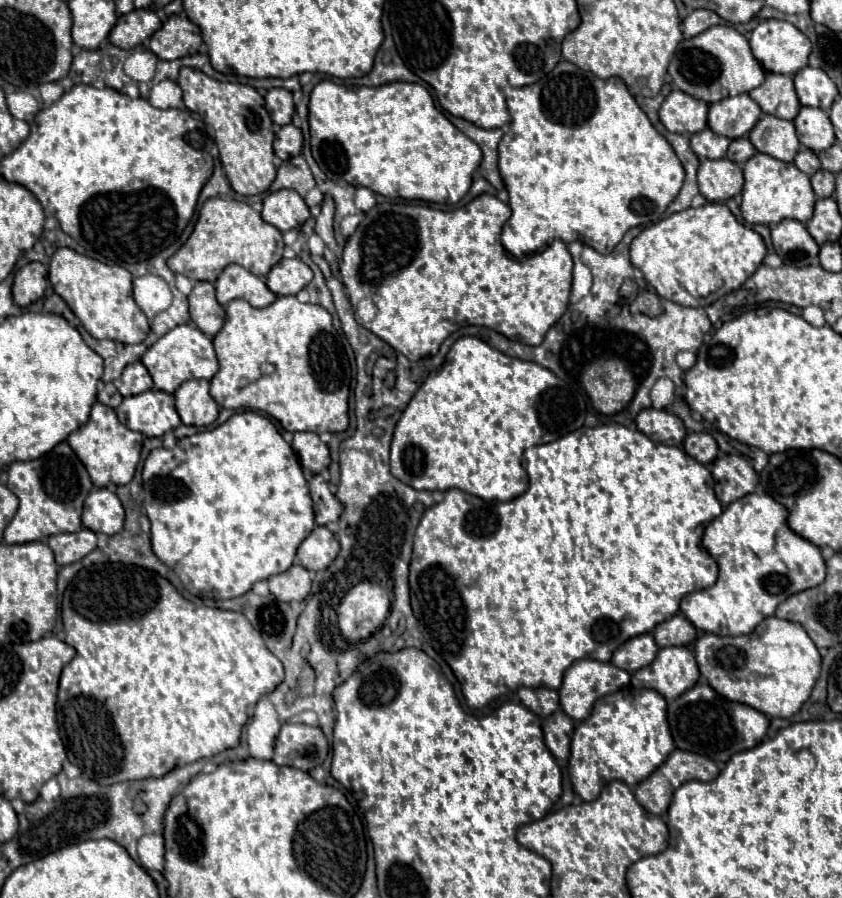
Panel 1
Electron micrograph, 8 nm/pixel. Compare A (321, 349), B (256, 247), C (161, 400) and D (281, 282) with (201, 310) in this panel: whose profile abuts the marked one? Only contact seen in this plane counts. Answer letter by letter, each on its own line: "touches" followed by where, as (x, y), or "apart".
A: touches (223, 323)
B: touches (204, 281)
C: apart
D: apart

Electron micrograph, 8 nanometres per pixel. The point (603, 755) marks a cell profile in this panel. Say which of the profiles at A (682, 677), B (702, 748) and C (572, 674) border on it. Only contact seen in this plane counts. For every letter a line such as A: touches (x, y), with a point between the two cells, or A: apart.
A: touches (650, 688)
B: touches (669, 726)
C: touches (601, 697)

